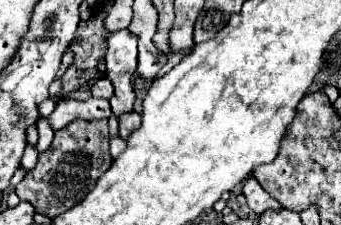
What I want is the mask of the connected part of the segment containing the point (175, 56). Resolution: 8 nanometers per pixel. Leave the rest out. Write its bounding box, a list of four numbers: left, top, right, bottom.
[155,48,193,80]

